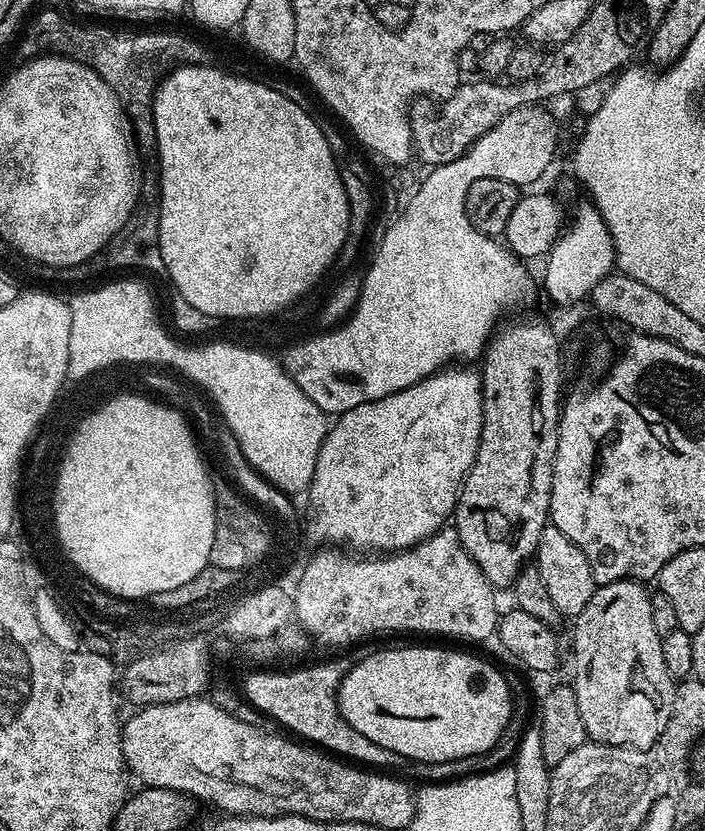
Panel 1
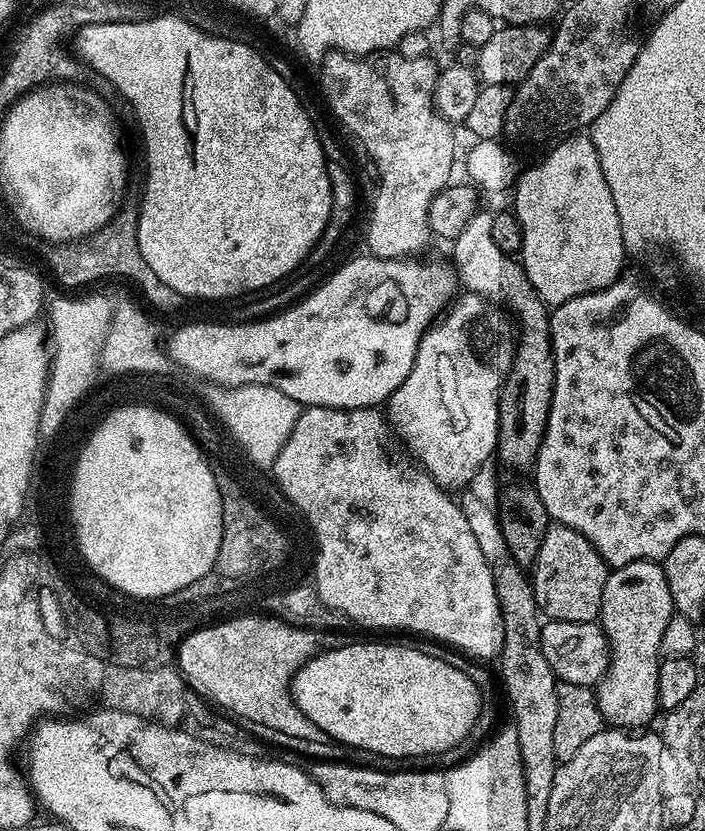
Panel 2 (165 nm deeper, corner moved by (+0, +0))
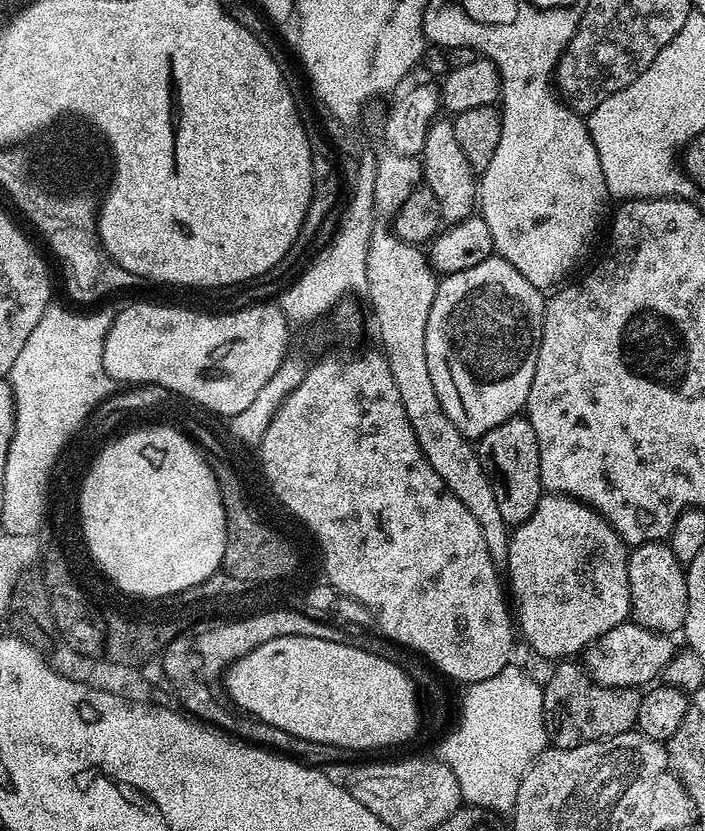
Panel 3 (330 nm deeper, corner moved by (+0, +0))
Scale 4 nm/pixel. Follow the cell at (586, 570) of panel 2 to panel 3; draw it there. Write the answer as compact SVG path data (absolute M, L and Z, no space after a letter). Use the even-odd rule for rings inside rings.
M541 495L538 506L534 506L534 514L530 514L526 522L515 525L508 537L506 580L514 601L514 620L519 635L520 632L524 635L525 642L538 655L551 662L564 662L579 657L584 649L602 638L606 630L614 630L614 626L625 623L632 611L629 551L629 545L624 543L614 526L610 526L610 522L606 522L588 504L572 496Z

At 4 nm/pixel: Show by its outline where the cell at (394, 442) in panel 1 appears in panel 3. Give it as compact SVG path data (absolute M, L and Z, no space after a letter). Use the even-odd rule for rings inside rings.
M495 254L478 262L478 266L470 266L470 270L449 272L437 283L434 306L430 306L430 318L426 322L426 367L430 369L430 382L434 382L434 390L438 394L438 402L442 402L442 410L446 418L450 418L450 422L454 422L454 426L458 426L458 430L468 437L469 441L479 441L480 437L494 430L494 426L502 426L502 422L519 416L525 411L530 394L530 382L534 382L534 370L542 342L545 303L546 296L541 289L530 286L530 282L526 282L526 278L522 278L522 274L518 274L518 270L510 266L510 262Z

